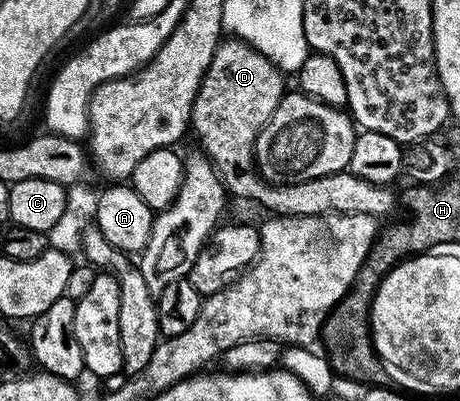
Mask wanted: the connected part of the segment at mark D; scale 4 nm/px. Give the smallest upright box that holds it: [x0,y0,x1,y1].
[190,38,400,220]

